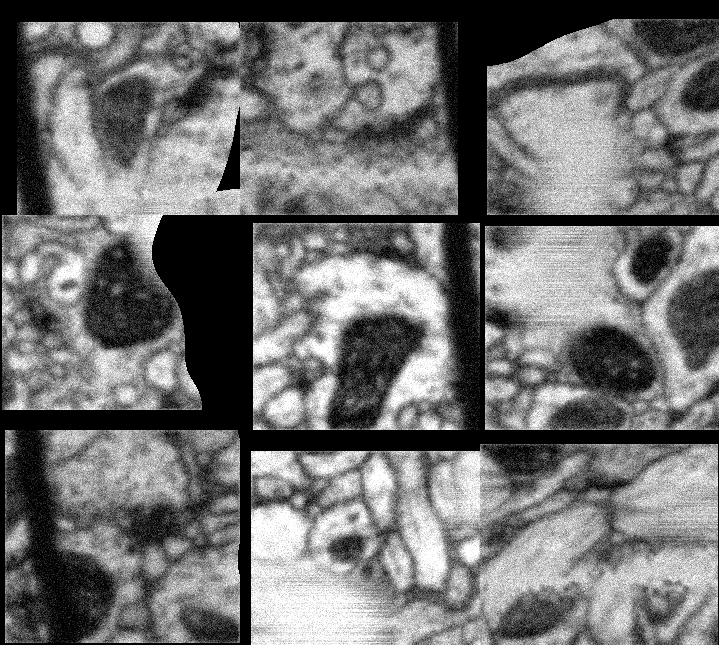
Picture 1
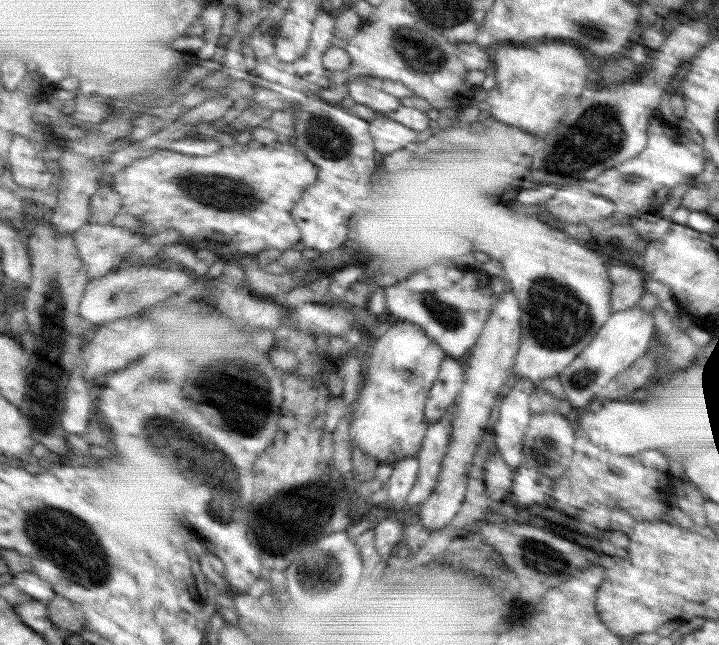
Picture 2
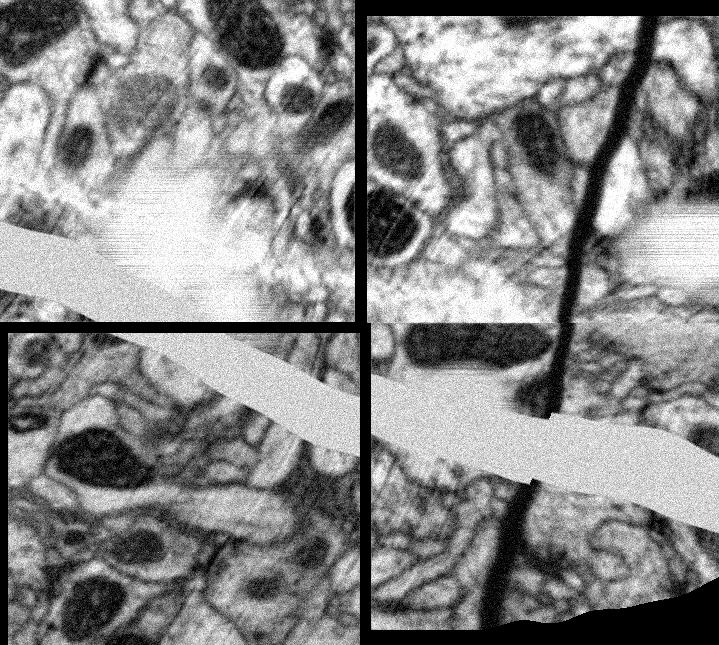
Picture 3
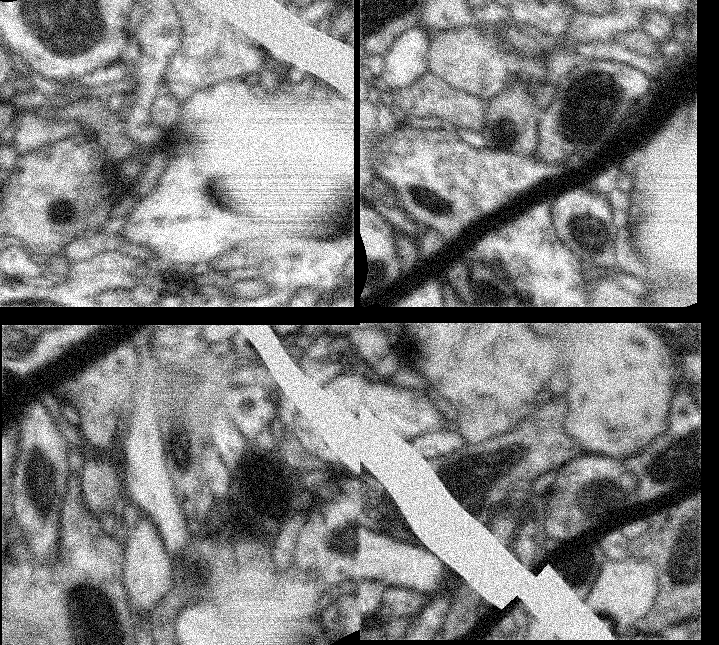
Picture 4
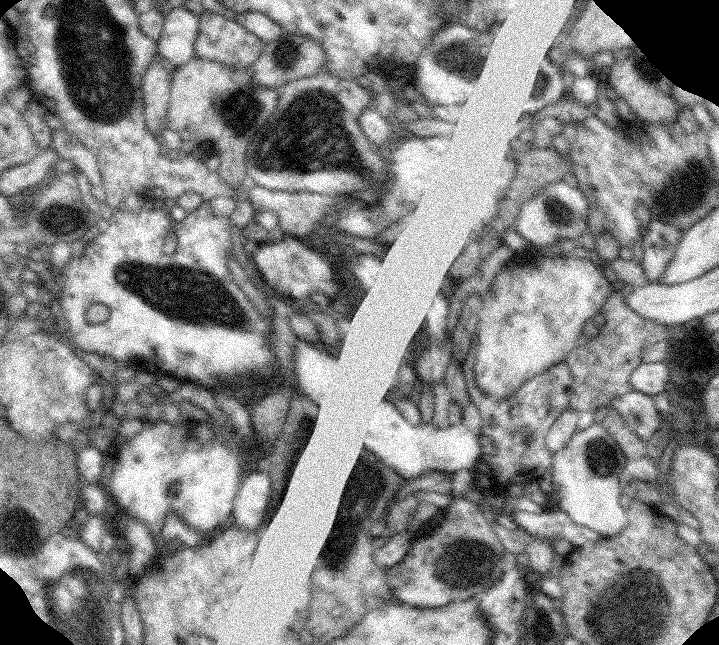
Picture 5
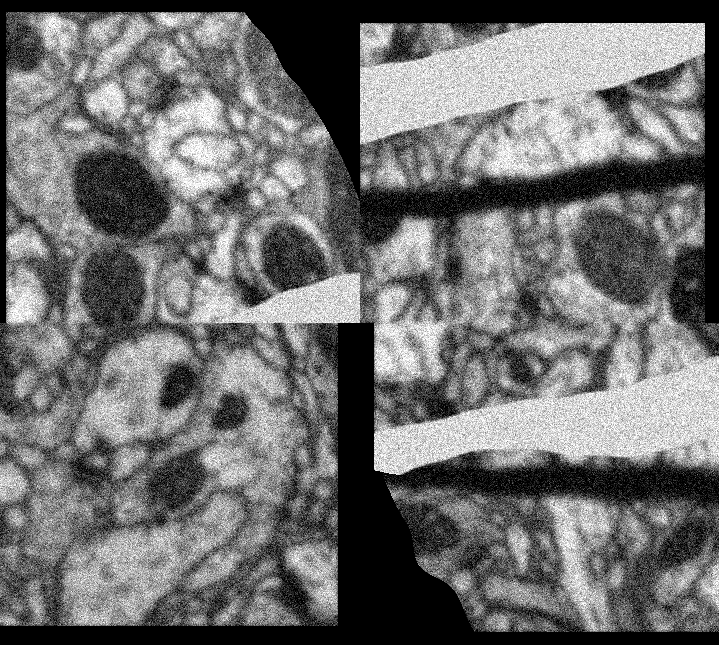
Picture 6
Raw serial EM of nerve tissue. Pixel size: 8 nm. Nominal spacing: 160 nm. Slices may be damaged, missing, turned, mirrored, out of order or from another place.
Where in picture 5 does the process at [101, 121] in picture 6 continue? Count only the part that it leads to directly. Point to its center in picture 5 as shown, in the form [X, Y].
[250, 505]

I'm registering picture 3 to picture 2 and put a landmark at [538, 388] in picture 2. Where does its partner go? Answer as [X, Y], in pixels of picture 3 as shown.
[62, 401]

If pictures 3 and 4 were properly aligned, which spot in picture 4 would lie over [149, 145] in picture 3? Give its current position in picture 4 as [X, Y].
[186, 530]

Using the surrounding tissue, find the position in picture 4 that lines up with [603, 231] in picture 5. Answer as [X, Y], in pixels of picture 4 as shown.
[74, 504]

